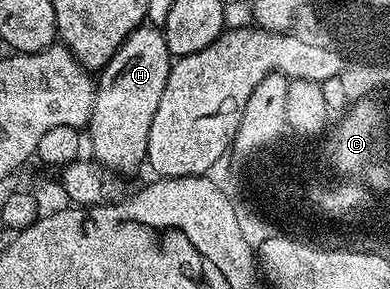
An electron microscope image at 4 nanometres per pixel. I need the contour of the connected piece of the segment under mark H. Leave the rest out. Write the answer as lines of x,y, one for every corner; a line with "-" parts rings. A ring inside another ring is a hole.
143,23
124,39
124,43
112,55
112,59
96,77
94,106
88,126
88,149
93,160
103,169
118,175
127,175
138,164
146,161
148,131
156,107
160,107
160,95
168,83
172,58
161,28

